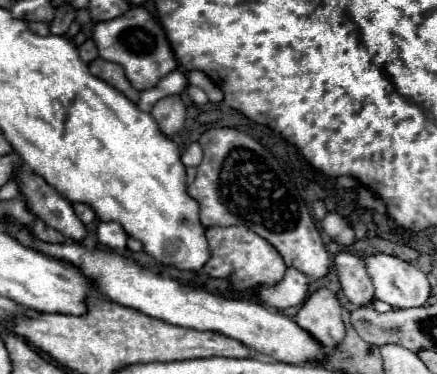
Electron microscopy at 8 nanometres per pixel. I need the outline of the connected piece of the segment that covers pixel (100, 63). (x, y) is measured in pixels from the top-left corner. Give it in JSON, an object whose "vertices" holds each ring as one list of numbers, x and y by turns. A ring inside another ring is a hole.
{"vertices":[[96,58,96,60,90,62,88,66,90,66,90,72,92,72,96,78,100,78,100,80,108,82,110,86,114,86,116,90,120,90,120,92,122,92,126,98,130,98,132,102,138,102,140,92,134,90,134,86,130,86,130,82,128,82,122,66,114,64,114,62,108,62,108,60,102,60,102,58]]}

